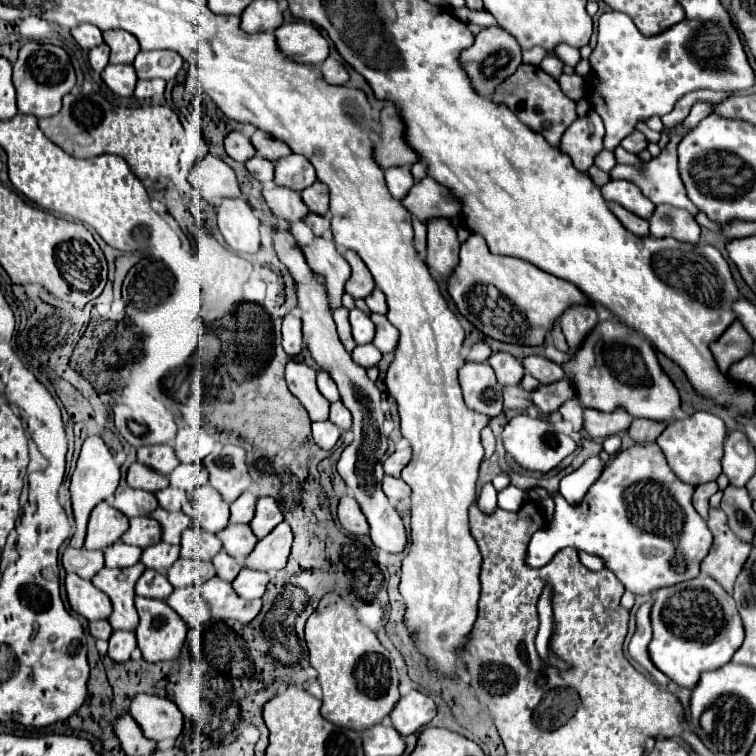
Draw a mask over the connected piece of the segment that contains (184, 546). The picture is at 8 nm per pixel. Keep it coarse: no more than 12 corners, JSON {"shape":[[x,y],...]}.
{"shape":[[185,529],[179,545],[181,557],[221,551],[217,535]]}

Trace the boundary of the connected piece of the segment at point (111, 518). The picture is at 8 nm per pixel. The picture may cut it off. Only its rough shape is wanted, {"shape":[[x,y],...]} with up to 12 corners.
{"shape":[[99,503],[89,517],[85,549],[105,549],[129,519]]}

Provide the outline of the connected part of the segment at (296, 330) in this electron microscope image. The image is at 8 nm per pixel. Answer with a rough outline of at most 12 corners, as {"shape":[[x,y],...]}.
{"shape":[[283,317],[283,349],[295,357],[301,351],[301,319]]}

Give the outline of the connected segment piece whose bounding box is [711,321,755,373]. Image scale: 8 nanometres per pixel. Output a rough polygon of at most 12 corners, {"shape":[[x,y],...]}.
{"shape":[[735,321],[713,345],[723,373],[753,353],[755,341]]}

